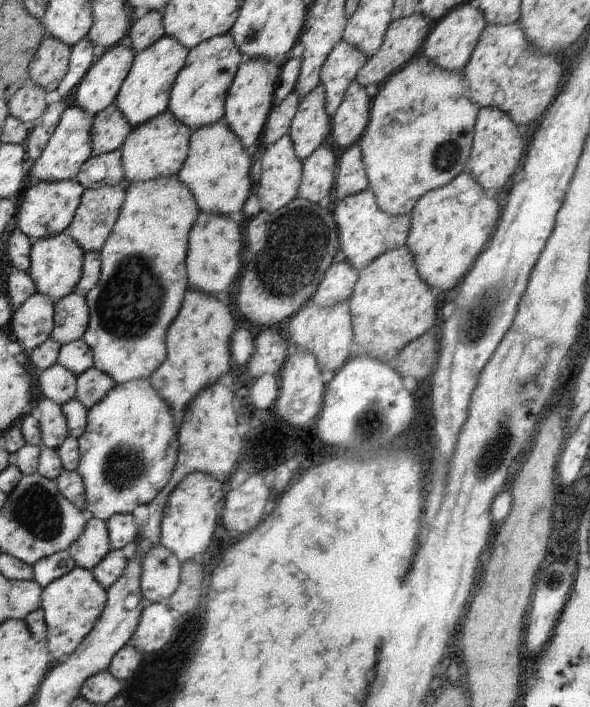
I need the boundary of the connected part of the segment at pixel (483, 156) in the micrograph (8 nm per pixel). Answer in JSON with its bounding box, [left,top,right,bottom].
[467,107,525,191]

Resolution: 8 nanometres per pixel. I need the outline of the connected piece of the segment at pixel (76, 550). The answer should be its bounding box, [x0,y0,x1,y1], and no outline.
[68,516,112,571]

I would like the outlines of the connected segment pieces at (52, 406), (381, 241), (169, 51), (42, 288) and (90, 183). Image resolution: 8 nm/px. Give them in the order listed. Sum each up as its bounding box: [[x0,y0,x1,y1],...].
[[36,398,70,449],[334,188,412,272],[115,34,189,127],[11,233,84,350],[76,149,126,189]]

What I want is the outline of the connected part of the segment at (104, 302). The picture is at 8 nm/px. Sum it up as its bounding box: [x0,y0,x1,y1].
[84,175,200,383]

